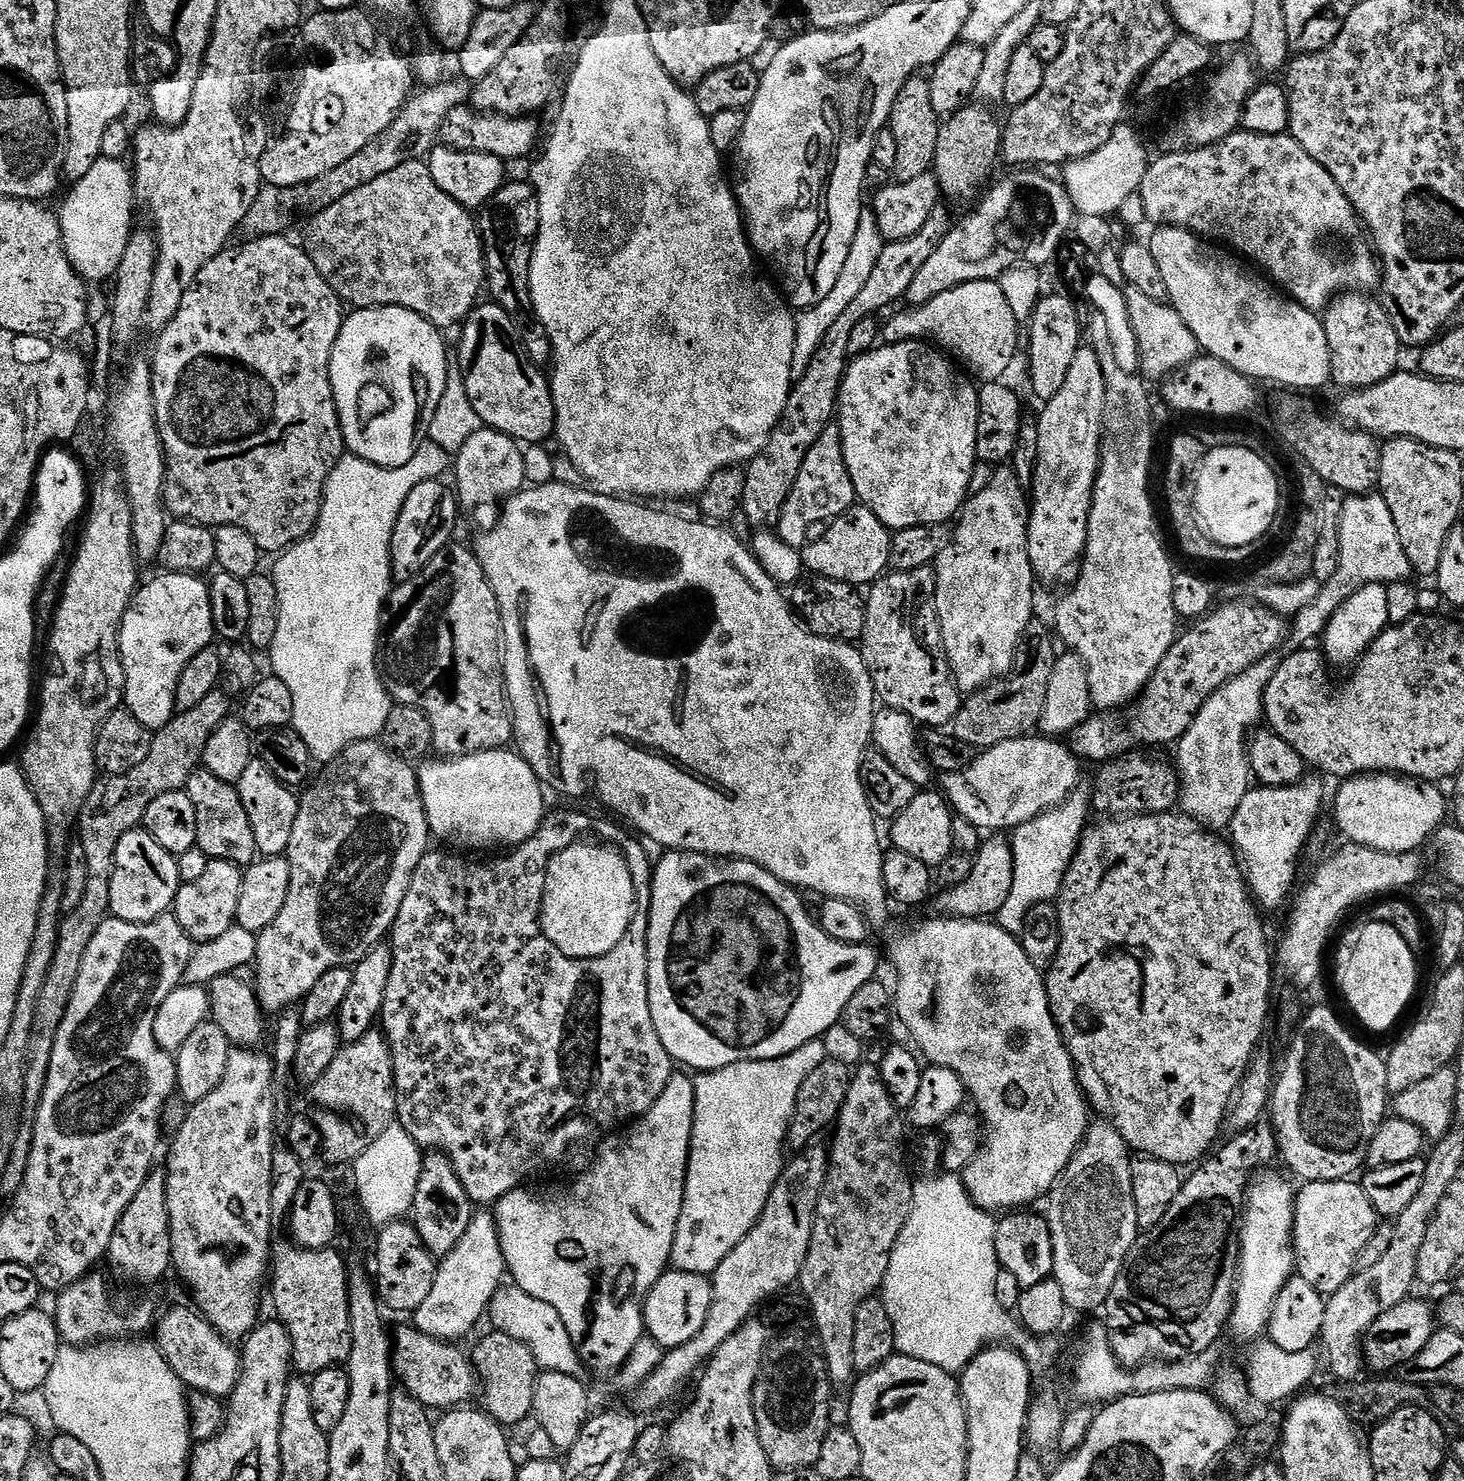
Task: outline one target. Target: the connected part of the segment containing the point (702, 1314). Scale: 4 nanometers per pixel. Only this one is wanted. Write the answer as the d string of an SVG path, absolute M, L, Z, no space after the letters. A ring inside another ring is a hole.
M666 1270L654 1282L644 1300L644 1331L653 1341L664 1344L665 1349L676 1348L687 1340L694 1339L706 1322L711 1304L711 1279L698 1272Z

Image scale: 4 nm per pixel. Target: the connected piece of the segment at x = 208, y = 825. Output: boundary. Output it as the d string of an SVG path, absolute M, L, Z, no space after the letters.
M197 770L190 774L186 791L198 814L196 848L204 851L205 857L232 860L241 866L257 859L254 830L250 830L250 818L246 818L246 806L242 806L242 798L235 784L228 784L207 770Z

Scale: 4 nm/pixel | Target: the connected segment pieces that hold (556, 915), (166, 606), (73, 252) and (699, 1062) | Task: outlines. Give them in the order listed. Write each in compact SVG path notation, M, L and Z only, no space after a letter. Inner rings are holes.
M577 842L552 856L544 871L544 897L540 902L540 925L566 954L575 960L605 956L626 934L634 914L634 878L615 847L604 842Z
M165 571L163 575L154 577L133 595L120 621L120 661L124 667L122 704L150 730L165 728L177 715L178 678L190 658L214 640L207 583L191 572Z
M96 160L86 174L75 181L64 205L58 208L64 249L73 268L85 281L108 280L116 275L127 242L134 233L134 176L124 160Z
M668 850L664 857L655 861L652 870L652 908L648 912L648 1001L658 1038L677 1065L689 1064L700 1072L712 1072L739 1060L753 1059L754 1054L783 1054L793 1052L810 1040L823 1037L823 1032L841 1023L846 1002L854 996L858 986L864 986L876 975L880 956L871 948L871 943L847 944L826 934L819 923L808 913L804 900L793 885L779 880L761 864L726 856L709 856L702 852Z

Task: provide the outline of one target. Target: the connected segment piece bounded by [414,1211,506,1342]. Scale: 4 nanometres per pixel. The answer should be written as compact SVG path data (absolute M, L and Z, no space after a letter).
M473 1211L456 1245L439 1261L430 1294L426 1294L414 1313L416 1327L440 1340L455 1342L475 1326L476 1320L485 1319L494 1294L502 1287L503 1280L500 1279L505 1279L505 1276L495 1215L491 1211Z

